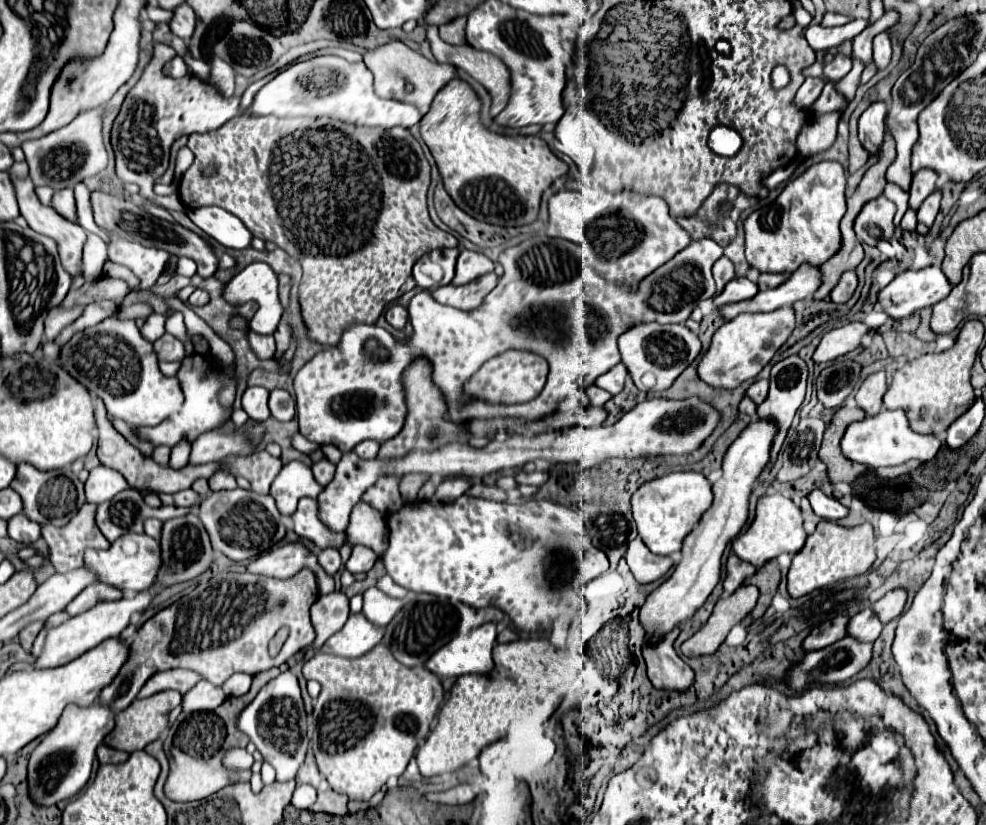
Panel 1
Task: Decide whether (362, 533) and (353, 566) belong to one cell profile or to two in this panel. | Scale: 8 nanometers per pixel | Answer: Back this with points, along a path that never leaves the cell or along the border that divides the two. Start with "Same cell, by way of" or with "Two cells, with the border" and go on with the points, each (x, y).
Two cells, with the border (345, 566), (350, 559), (351, 549), (354, 544), (367, 546), (379, 557)

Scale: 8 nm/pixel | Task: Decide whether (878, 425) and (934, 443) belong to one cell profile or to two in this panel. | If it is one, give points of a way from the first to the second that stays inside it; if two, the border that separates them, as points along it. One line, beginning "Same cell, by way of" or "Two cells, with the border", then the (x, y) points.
Same cell, by way of (906, 437)

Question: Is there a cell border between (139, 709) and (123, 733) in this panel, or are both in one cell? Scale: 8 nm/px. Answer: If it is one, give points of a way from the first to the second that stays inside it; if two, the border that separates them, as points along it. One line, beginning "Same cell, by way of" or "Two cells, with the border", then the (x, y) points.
Same cell, by way of (135, 722)

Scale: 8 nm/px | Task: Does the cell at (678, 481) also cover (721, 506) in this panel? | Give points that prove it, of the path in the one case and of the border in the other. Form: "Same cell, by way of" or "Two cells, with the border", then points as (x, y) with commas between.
Two cells, with the border (677, 555), (679, 551), (682, 549), (682, 540), (698, 525), (699, 519), (702, 517), (702, 514), (706, 510), (710, 509), (713, 500), (713, 485)

